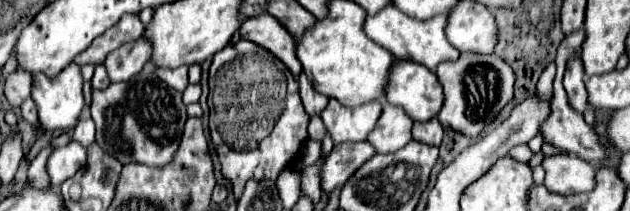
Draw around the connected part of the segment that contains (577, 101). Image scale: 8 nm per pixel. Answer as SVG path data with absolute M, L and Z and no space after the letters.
M574 58L568 62L566 74L564 74L564 88L568 94L568 104L578 114L584 114L584 110L588 108L588 100L586 100L586 86L584 86L584 68L580 58Z

